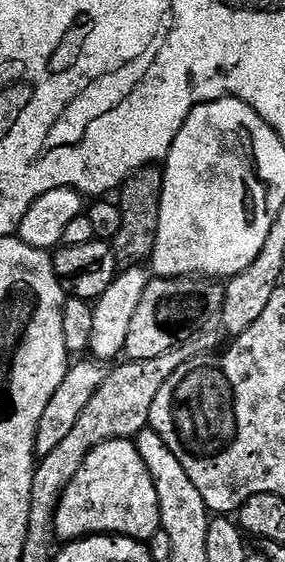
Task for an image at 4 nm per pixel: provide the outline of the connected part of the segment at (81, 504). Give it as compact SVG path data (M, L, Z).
M132 438L106 440L88 453L62 492L54 528L57 539L64 544L94 534L134 538L147 544L154 532L161 530L158 492Z

